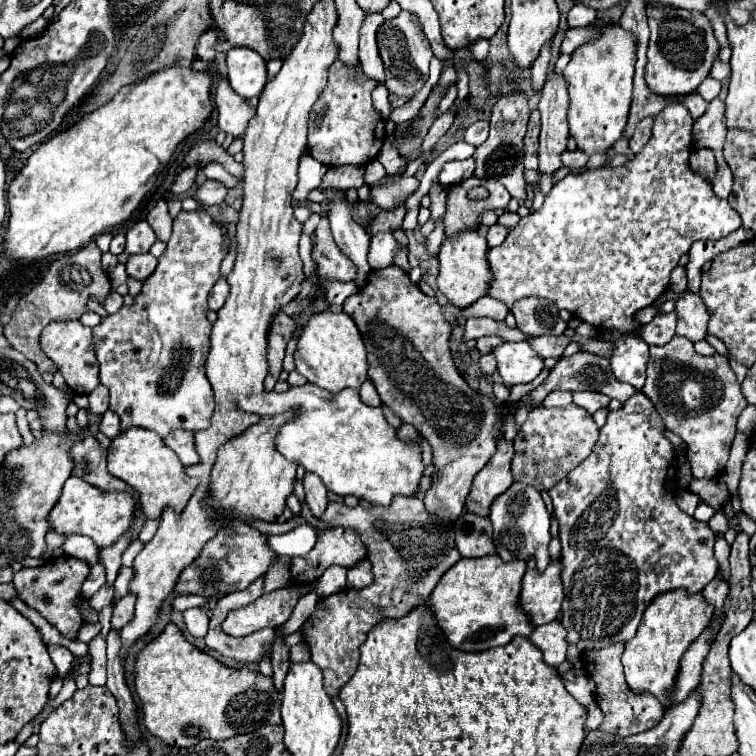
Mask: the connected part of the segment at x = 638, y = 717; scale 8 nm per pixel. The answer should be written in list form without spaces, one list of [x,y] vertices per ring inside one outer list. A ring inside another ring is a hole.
[[[615,643],[613,647],[603,647],[599,651],[585,651],[581,655],[581,661],[583,661],[585,671],[591,675],[591,679],[597,685],[595,701],[601,707],[603,717],[605,717],[599,729],[605,733],[613,733],[613,735],[635,735],[635,733],[653,729],[661,721],[665,709],[657,697],[645,691],[643,693],[629,691],[629,685],[625,683],[625,677],[623,677],[621,653],[623,653],[623,645]],[[623,731],[633,731],[633,733],[623,733]]]

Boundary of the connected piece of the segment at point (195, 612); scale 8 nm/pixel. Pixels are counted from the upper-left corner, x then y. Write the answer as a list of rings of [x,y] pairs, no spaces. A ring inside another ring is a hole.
[[[201,607],[187,609],[183,615],[185,615],[185,627],[187,627],[187,631],[189,631],[193,637],[201,639],[201,637],[207,635],[209,617],[207,617],[207,613],[205,613]]]

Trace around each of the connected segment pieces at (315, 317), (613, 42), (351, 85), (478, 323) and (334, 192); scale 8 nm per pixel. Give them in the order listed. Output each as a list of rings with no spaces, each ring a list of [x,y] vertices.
[[[313,313],[297,341],[295,371],[309,383],[319,385],[331,393],[339,393],[345,387],[359,389],[367,379],[367,351],[353,319],[347,313]]]
[[[607,23],[597,39],[583,43],[571,53],[571,61],[563,71],[569,91],[569,133],[587,155],[605,153],[623,133],[631,105],[635,53],[637,43],[633,43],[633,35],[619,23]]]
[[[337,59],[329,67],[329,81],[319,95],[317,103],[309,115],[309,155],[323,165],[367,165],[371,163],[383,141],[385,141],[385,121],[371,105],[371,91],[377,81],[367,79],[361,71],[343,65]]]
[[[477,317],[467,319],[463,341],[479,339],[483,335],[499,335],[503,337],[503,341],[525,341],[527,339],[527,335],[523,335],[519,329],[509,329],[505,323],[495,323],[493,319],[477,319]]]
[[[325,189],[323,195],[327,197],[327,219],[331,223],[335,243],[357,265],[359,273],[355,283],[363,285],[371,271],[367,265],[369,233],[361,225],[353,223],[349,201],[339,189]]]

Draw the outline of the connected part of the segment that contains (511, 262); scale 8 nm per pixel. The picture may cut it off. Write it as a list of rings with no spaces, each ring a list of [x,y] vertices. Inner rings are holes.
[[[669,103],[653,117],[653,135],[631,163],[617,169],[565,175],[547,193],[543,207],[521,217],[521,221],[509,231],[507,239],[499,247],[491,247],[487,253],[489,271],[493,275],[487,295],[501,299],[509,309],[517,299],[541,297],[557,303],[557,309],[567,309],[599,331],[619,329],[623,337],[615,341],[611,369],[619,381],[637,389],[645,383],[649,345],[635,337],[639,323],[635,323],[633,315],[659,299],[669,285],[671,269],[679,263],[679,257],[689,251],[693,241],[721,239],[741,227],[741,217],[729,201],[717,197],[711,183],[695,175],[689,167],[689,153],[693,151],[691,125],[693,117],[687,107]]]

